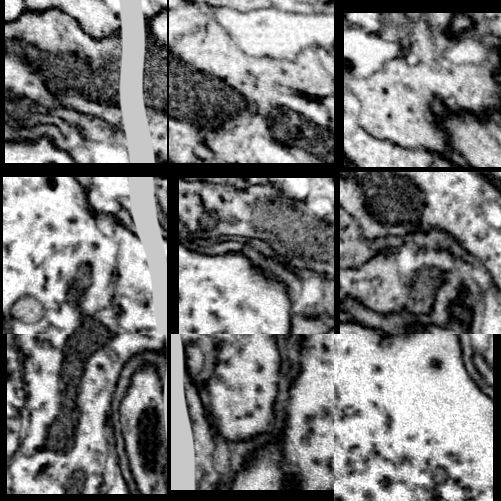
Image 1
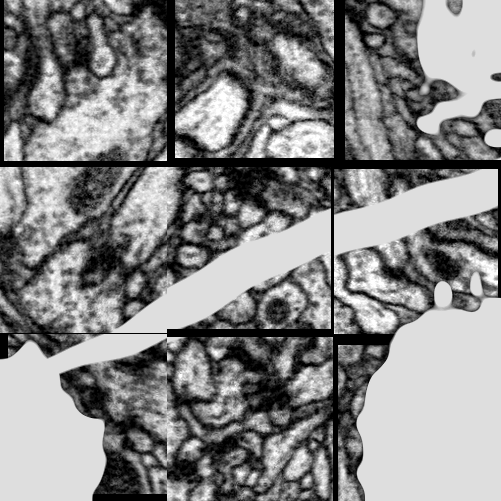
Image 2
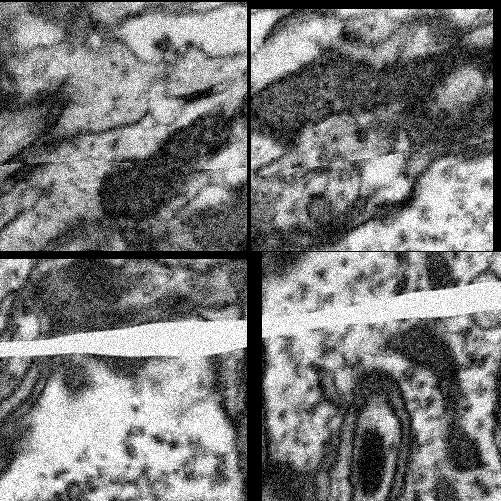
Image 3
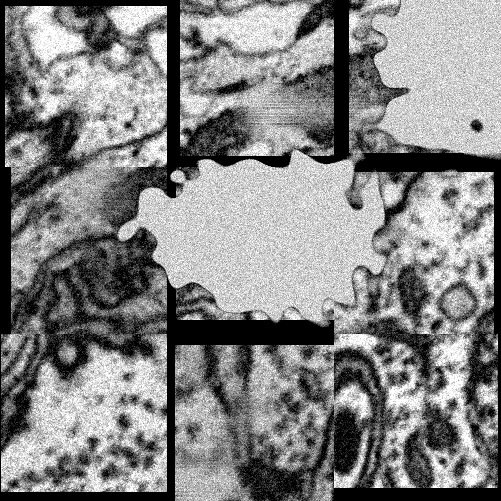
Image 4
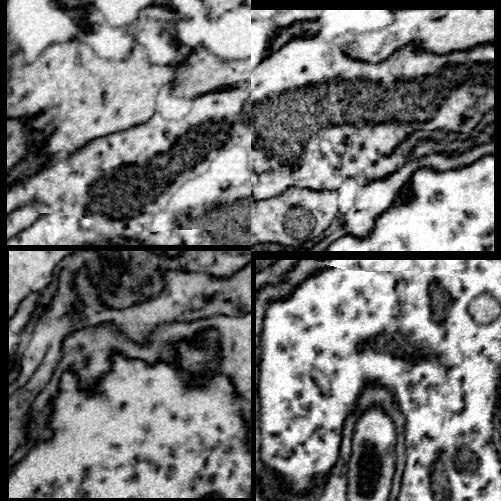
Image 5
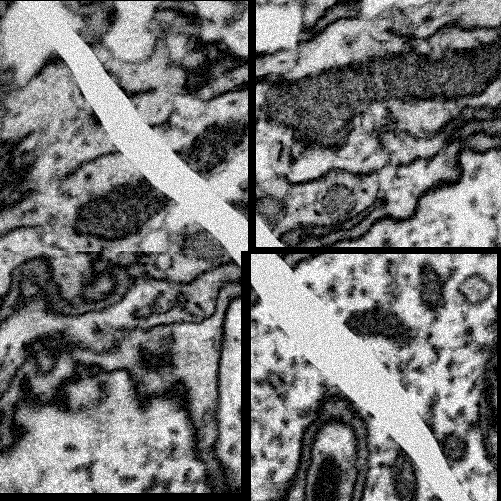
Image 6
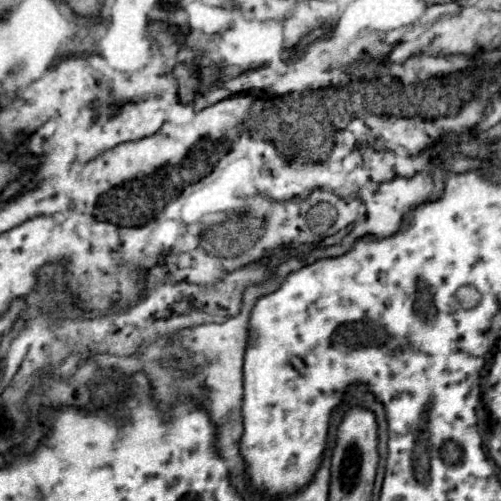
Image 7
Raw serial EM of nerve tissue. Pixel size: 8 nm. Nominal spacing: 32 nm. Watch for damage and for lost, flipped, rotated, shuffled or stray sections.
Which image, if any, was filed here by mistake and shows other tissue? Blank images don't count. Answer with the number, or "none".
2

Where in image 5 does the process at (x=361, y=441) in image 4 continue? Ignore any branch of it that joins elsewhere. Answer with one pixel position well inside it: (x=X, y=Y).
(x=371, y=469)

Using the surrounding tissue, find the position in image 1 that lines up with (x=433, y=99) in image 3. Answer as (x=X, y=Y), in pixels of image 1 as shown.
(x=41, y=95)

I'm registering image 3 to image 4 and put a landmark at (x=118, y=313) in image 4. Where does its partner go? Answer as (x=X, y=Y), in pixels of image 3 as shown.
(x=114, y=311)

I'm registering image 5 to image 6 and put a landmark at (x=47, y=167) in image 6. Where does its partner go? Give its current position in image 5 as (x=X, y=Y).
(x=59, y=145)

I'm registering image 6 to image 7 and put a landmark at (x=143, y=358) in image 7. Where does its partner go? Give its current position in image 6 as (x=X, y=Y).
(x=123, y=358)

